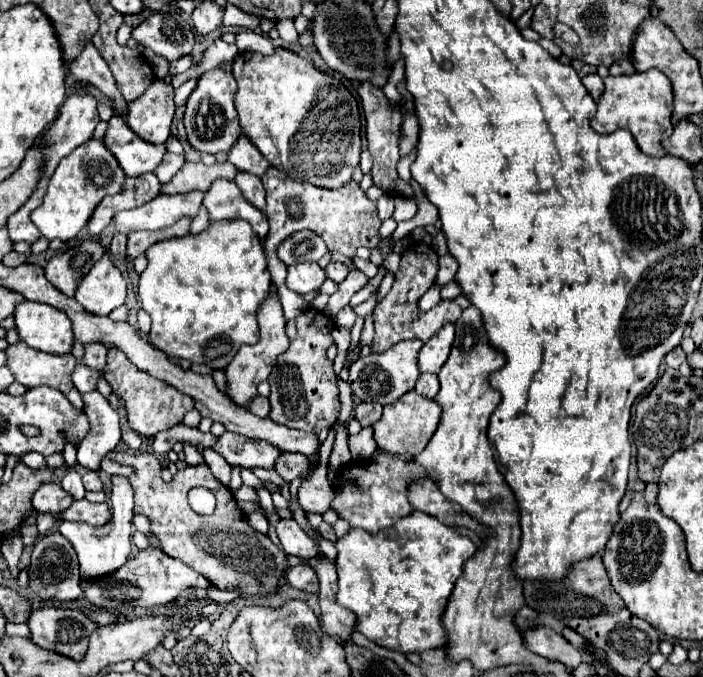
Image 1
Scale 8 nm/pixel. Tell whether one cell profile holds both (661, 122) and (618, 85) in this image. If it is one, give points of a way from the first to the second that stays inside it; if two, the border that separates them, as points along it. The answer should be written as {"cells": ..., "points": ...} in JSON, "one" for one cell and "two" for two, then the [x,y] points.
{"cells":"one","points":[[659,116]]}

